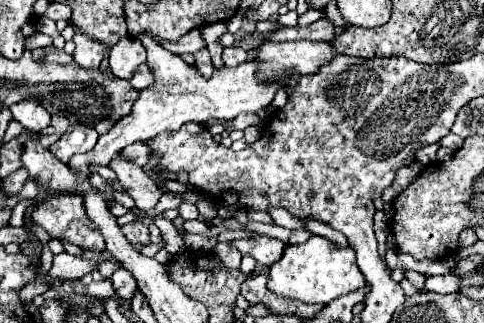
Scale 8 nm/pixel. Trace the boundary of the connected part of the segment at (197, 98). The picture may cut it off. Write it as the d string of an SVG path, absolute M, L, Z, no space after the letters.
M147 33L137 35L137 41L147 49L149 67L153 69L155 83L139 93L139 99L133 103L131 115L119 119L105 135L99 135L97 145L81 155L73 155L69 161L71 169L77 169L83 175L91 175L91 167L109 165L117 153L137 141L147 141L157 137L163 131L177 131L185 123L207 123L211 119L233 119L239 113L255 113L259 109L269 107L275 97L277 85L261 85L255 77L257 63L245 61L237 67L219 67L213 71L209 79L205 79L193 65L187 65L179 55L163 49L155 39Z

